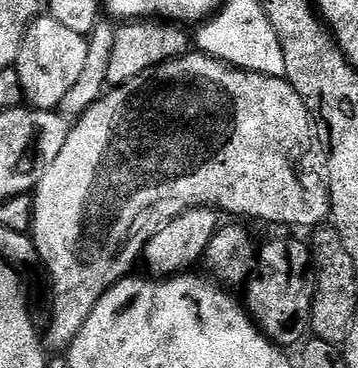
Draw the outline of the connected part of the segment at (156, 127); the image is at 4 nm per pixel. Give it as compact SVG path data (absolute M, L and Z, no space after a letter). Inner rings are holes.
M187 52L178 58L152 68L147 74L141 74L136 80L128 80L122 86L107 89L96 104L92 104L71 125L68 140L64 140L64 148L60 148L60 156L52 160L48 172L34 187L34 219L28 225L29 233L36 244L36 252L41 265L46 266L46 274L50 277L50 294L54 299L50 302L50 327L44 330L44 342L51 351L69 351L71 344L76 340L80 328L92 316L92 308L104 296L106 290L111 290L121 278L127 277L134 265L139 265L140 259L146 253L148 240L164 228L164 224L172 224L176 216L193 206L209 206L219 211L227 210L230 216L241 216L243 219L259 218L262 222L275 222L278 226L310 226L317 228L330 218L330 184L326 177L328 150L318 139L314 131L315 119L310 109L300 100L296 88L283 78L270 78L254 71L238 70L228 63L220 62L208 55L199 52Z

